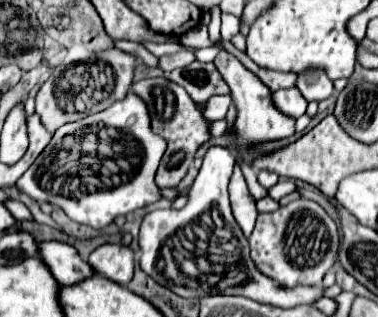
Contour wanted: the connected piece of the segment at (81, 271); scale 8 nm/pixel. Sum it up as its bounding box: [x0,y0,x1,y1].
[39,242,93,286]

